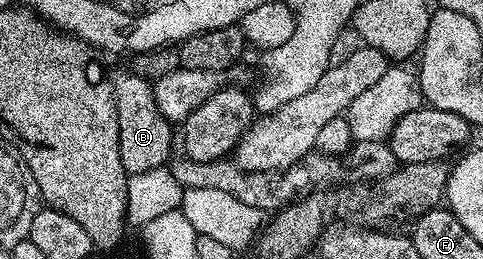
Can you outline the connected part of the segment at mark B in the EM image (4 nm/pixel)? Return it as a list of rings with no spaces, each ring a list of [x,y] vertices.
[[[123,70],[118,77],[113,77],[114,101],[116,114],[120,122],[120,162],[131,176],[156,170],[171,159],[170,147],[175,147],[176,132],[171,121],[164,119],[154,104],[154,90],[151,81],[140,78],[135,72]]]

